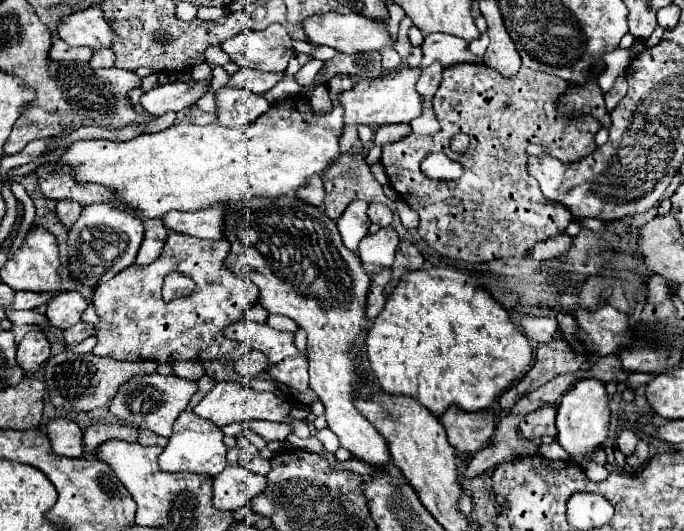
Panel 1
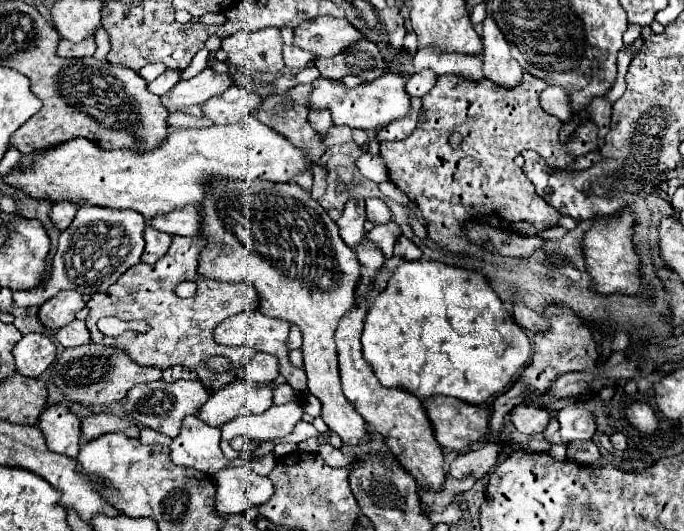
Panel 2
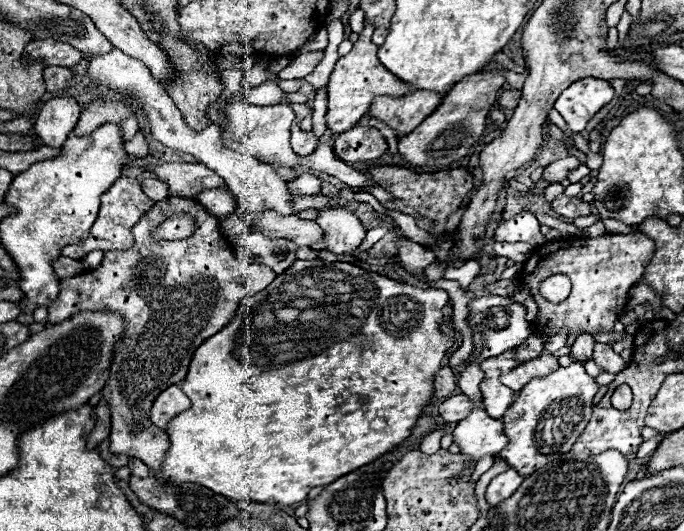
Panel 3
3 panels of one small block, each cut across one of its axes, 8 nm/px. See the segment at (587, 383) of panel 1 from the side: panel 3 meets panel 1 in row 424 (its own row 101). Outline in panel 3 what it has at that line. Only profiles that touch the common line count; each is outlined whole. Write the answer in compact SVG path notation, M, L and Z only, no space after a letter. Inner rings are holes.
M582 78L572 82L556 100L554 108L564 116L566 130L564 130L564 146L566 150L574 148L572 136L580 134L588 120L606 106L614 96L612 86L606 80L596 78Z

